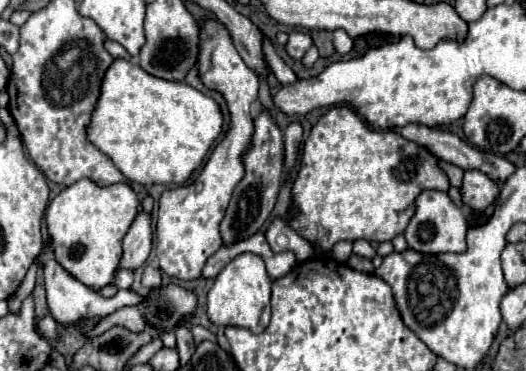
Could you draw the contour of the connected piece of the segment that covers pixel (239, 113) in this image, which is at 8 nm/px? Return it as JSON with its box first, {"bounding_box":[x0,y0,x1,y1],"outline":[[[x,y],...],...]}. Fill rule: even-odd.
{"bounding_box":[155,18,259,282],"outline":[[[203,18],[199,22],[199,78],[209,90],[217,90],[223,94],[229,108],[229,130],[225,138],[217,144],[207,164],[195,182],[179,188],[165,190],[159,198],[158,220],[155,228],[155,245],[159,268],[179,280],[191,282],[199,280],[203,266],[211,254],[219,250],[223,242],[219,242],[219,222],[227,210],[227,202],[235,186],[243,178],[243,154],[247,154],[247,146],[251,146],[251,134],[255,132],[251,104],[257,102],[259,78],[255,72],[247,68],[243,58],[237,54],[235,44],[231,42],[231,34],[227,28],[215,18]]]}

